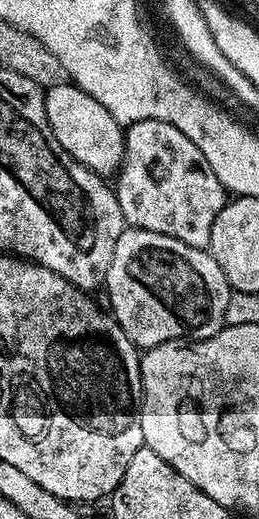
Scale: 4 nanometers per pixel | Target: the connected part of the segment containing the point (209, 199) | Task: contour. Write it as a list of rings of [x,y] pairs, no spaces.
[[[156,118],[125,125],[124,135],[126,149],[112,187],[127,225],[209,249],[212,222],[226,205],[228,193],[220,178],[212,174],[212,166],[204,162],[204,154],[196,150],[188,134],[180,134],[176,126]]]

